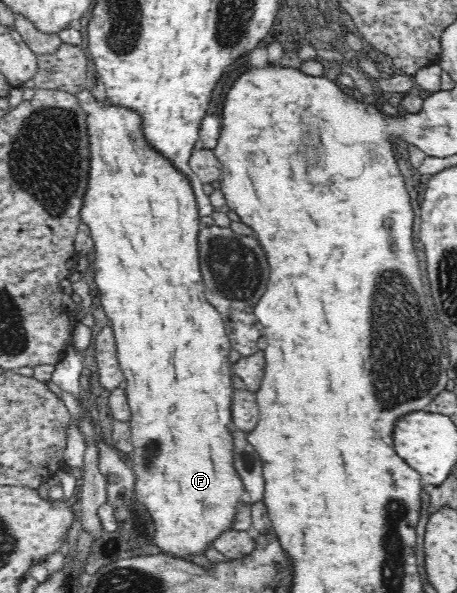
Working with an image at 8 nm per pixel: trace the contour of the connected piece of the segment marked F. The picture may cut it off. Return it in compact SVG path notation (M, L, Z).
M83 88L75 94L78 105L87 114L86 122L90 145L90 182L88 190L84 192L82 208L80 209L81 222L90 229L95 249L95 282L101 297L101 304L112 322L115 344L117 347L117 359L120 369L125 377L124 389L130 407L129 427L131 428L131 440L134 454L132 454L132 466L135 474L136 499L142 503L143 511L154 520L154 545L162 549L162 553L174 555L180 559L190 559L194 554L203 554L206 548L213 546L213 542L224 532L230 530L230 525L235 519L239 503L246 500L245 488L237 470L232 464L232 415L231 406L233 401L233 374L230 371L231 364L228 355L233 350L229 337L225 330L225 324L220 312L206 300L205 284L200 270L198 252L198 234L200 232L200 213L196 195L190 185L190 179L180 173L178 168L168 157L162 156L154 149L144 133L142 133L142 115L134 110L127 110L122 106L112 106L108 99L97 100L88 89Z

